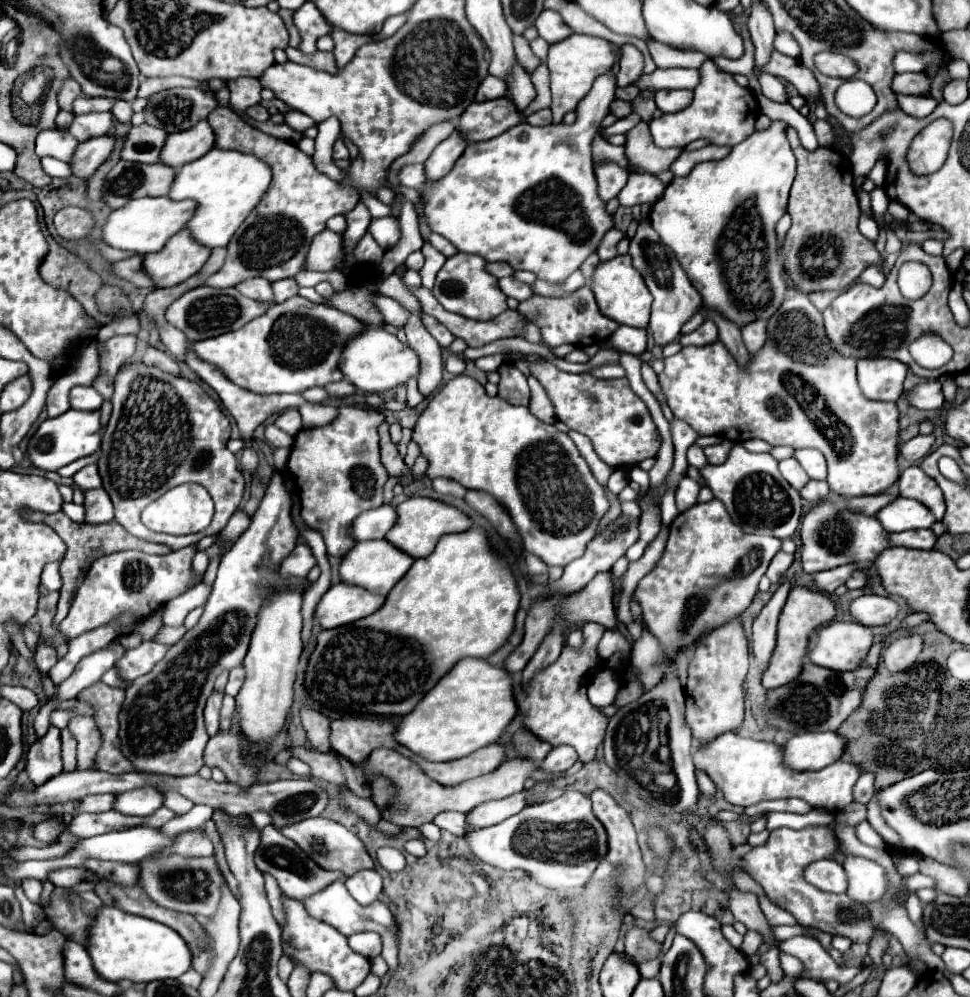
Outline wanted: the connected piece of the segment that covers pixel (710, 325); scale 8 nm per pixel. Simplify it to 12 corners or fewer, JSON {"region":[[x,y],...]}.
{"region":[[710,318],[694,332],[680,336],[682,346],[706,346],[718,340]]}

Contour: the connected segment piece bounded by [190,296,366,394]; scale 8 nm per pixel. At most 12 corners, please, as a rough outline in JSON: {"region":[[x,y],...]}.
{"region":[[294,296],[244,328],[192,342],[254,394],[342,380],[366,324]]}

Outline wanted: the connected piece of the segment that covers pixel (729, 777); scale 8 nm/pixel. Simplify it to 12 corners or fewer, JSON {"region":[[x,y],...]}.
{"region":[[718,736],[694,752],[730,804],[806,800],[838,812],[860,766],[784,764],[782,746]]}

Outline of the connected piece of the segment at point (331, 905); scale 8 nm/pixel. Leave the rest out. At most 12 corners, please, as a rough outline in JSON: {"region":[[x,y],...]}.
{"region":[[342,880],[302,900],[340,934],[378,932],[398,964],[396,924],[384,902],[358,906]]}

